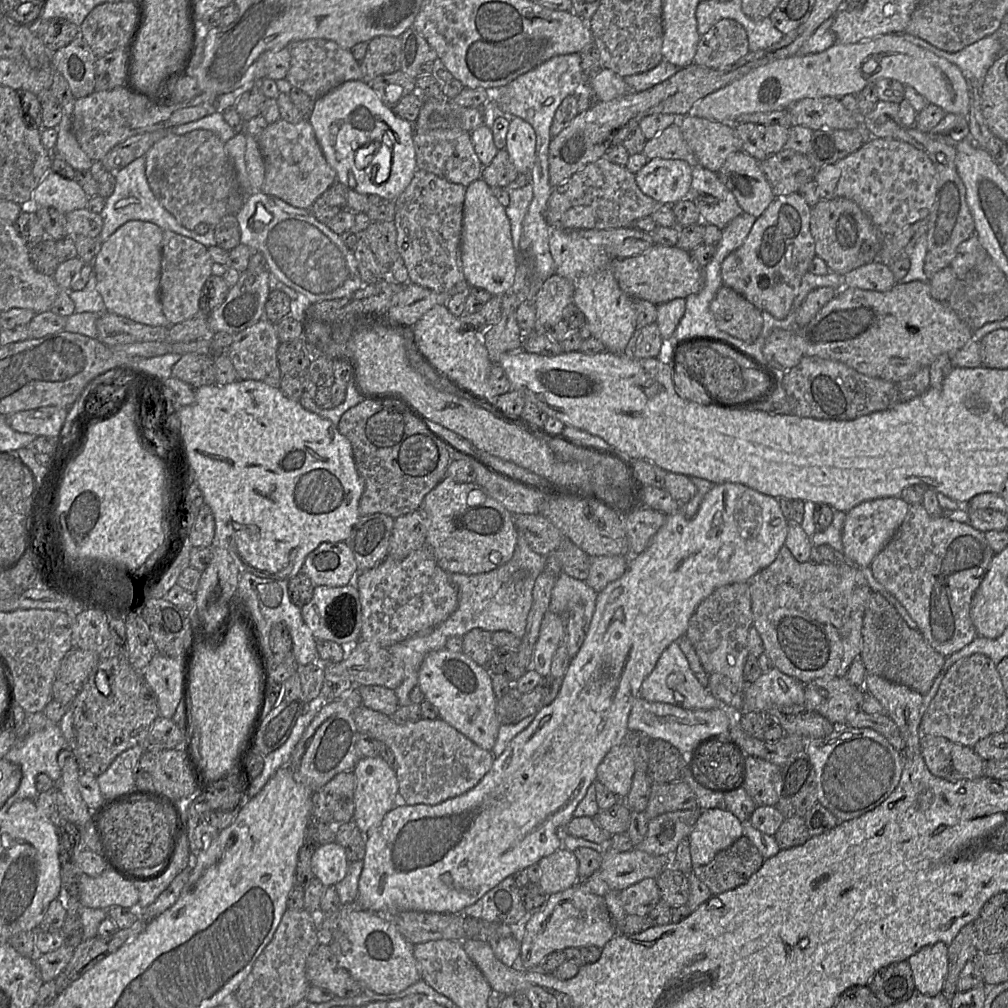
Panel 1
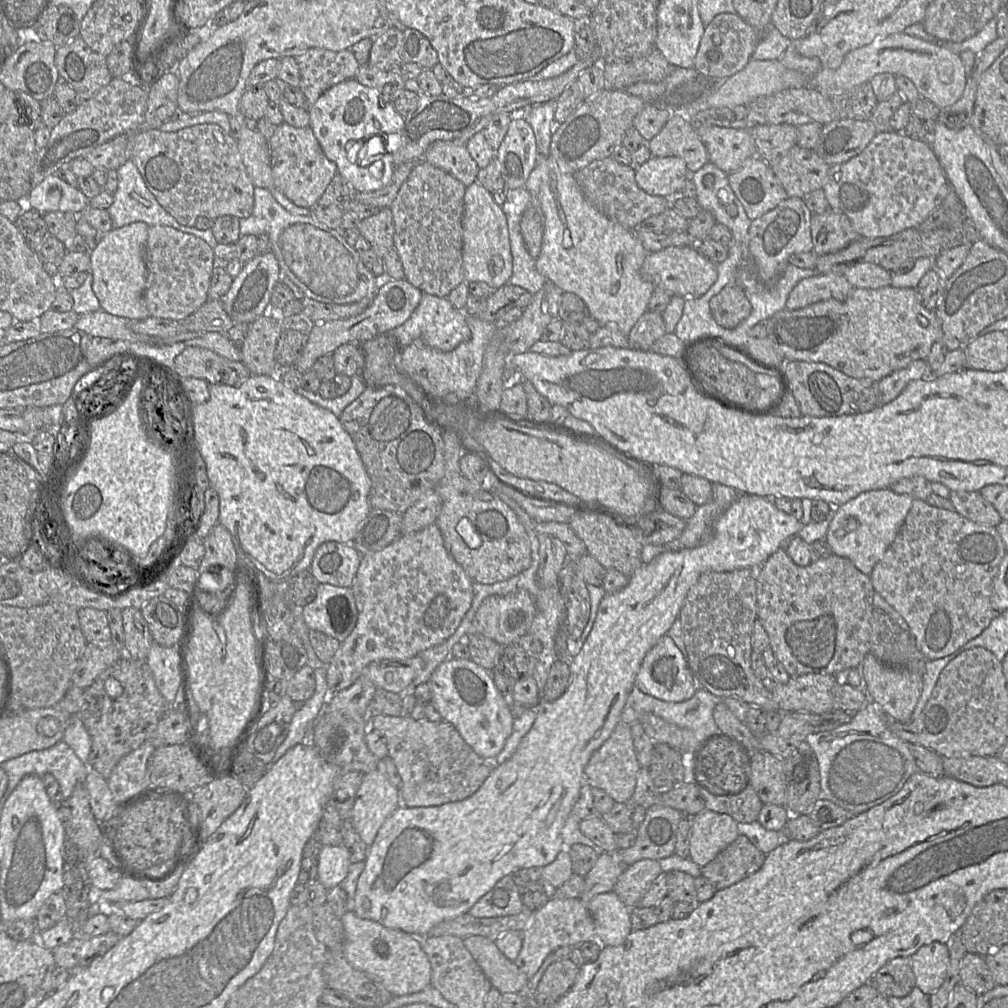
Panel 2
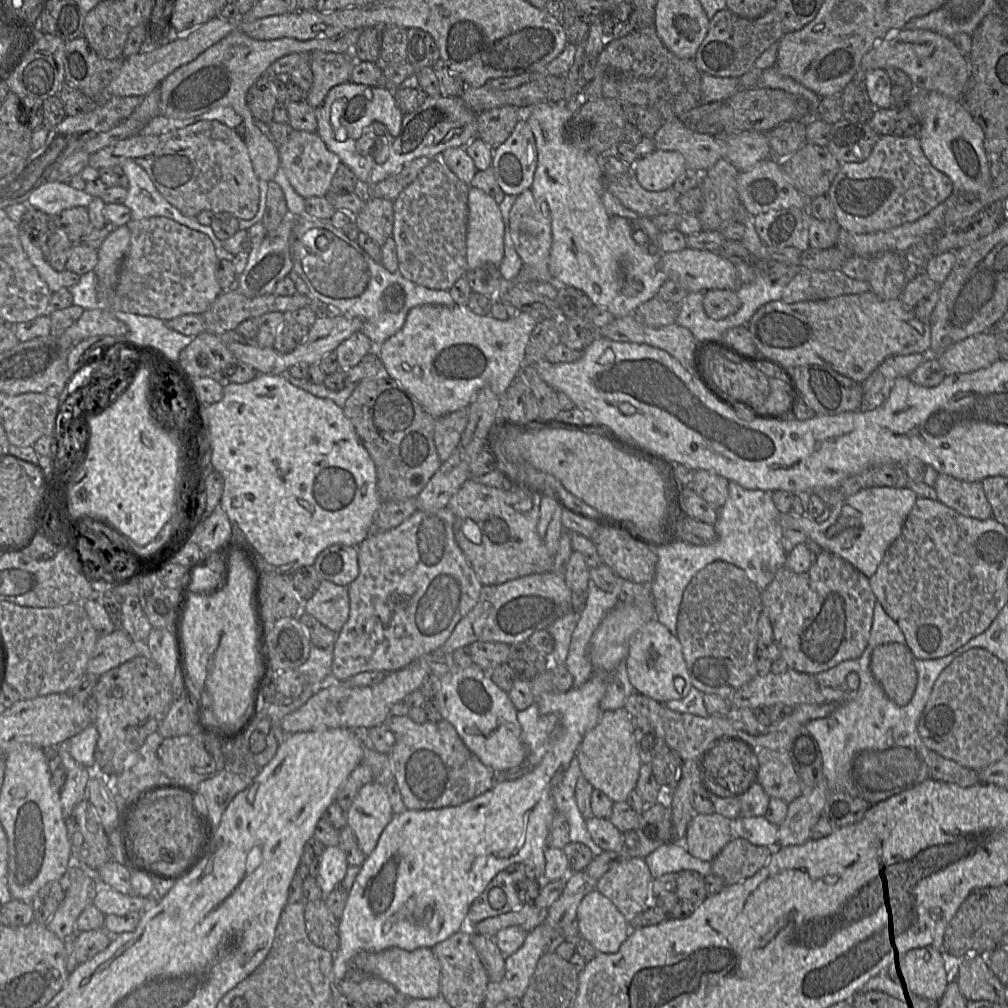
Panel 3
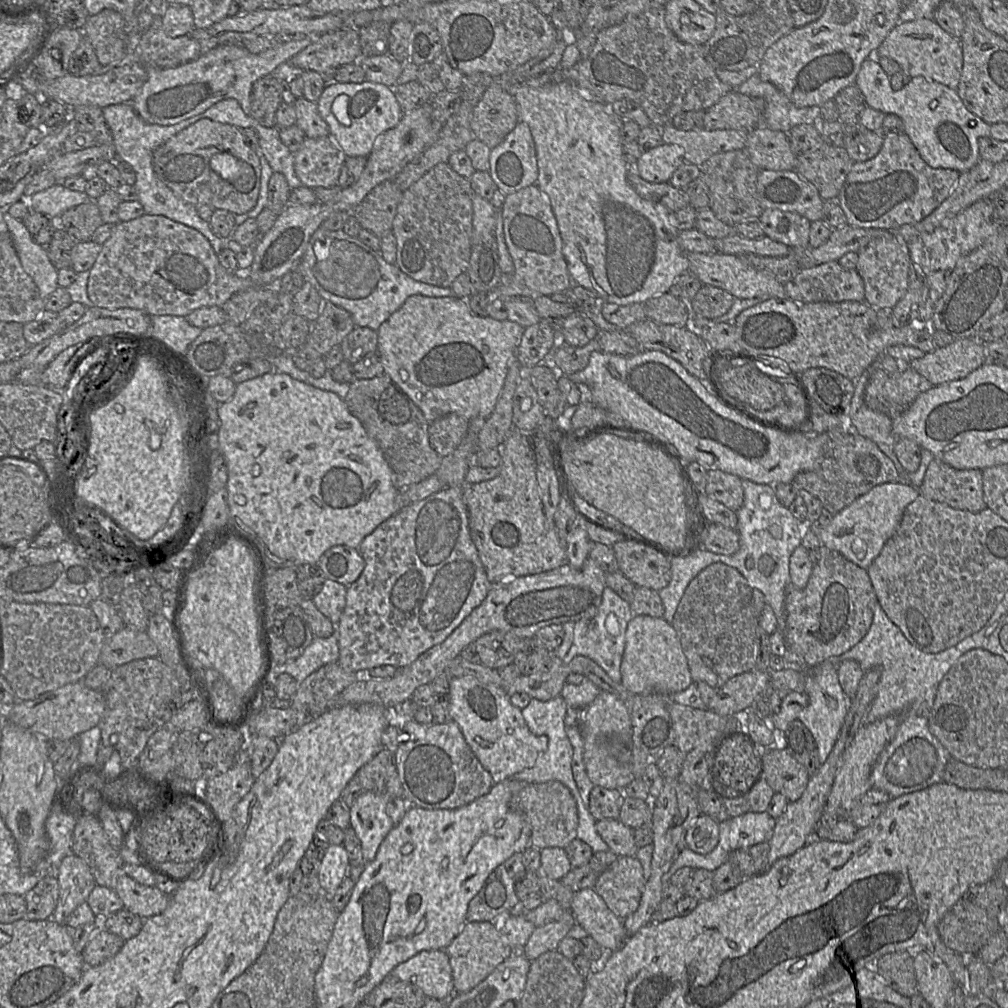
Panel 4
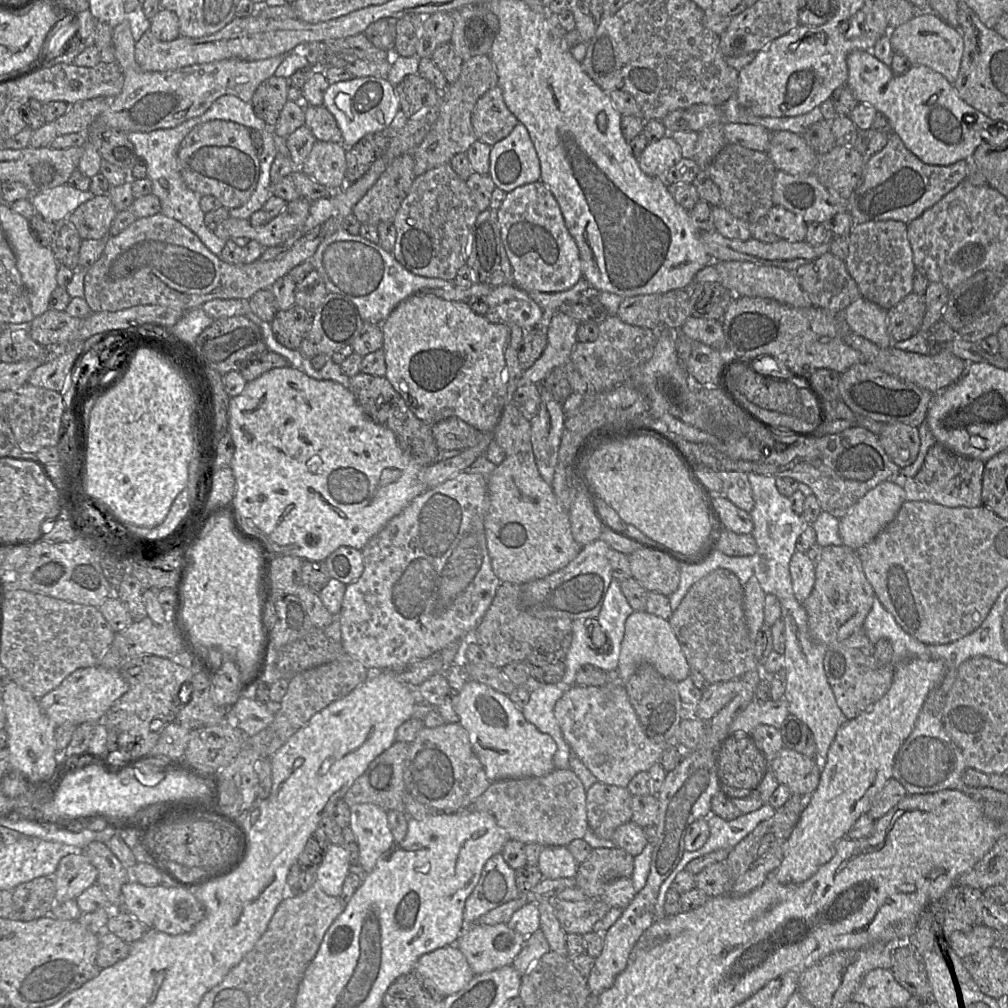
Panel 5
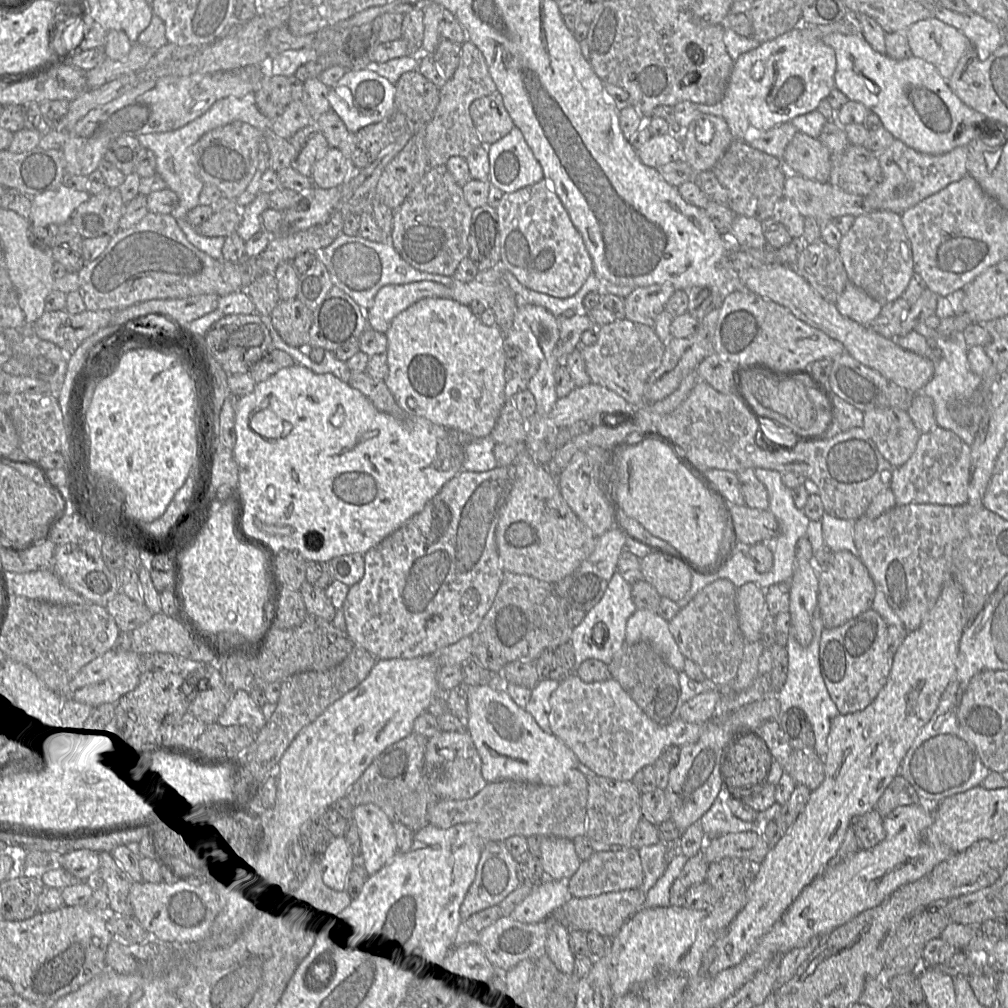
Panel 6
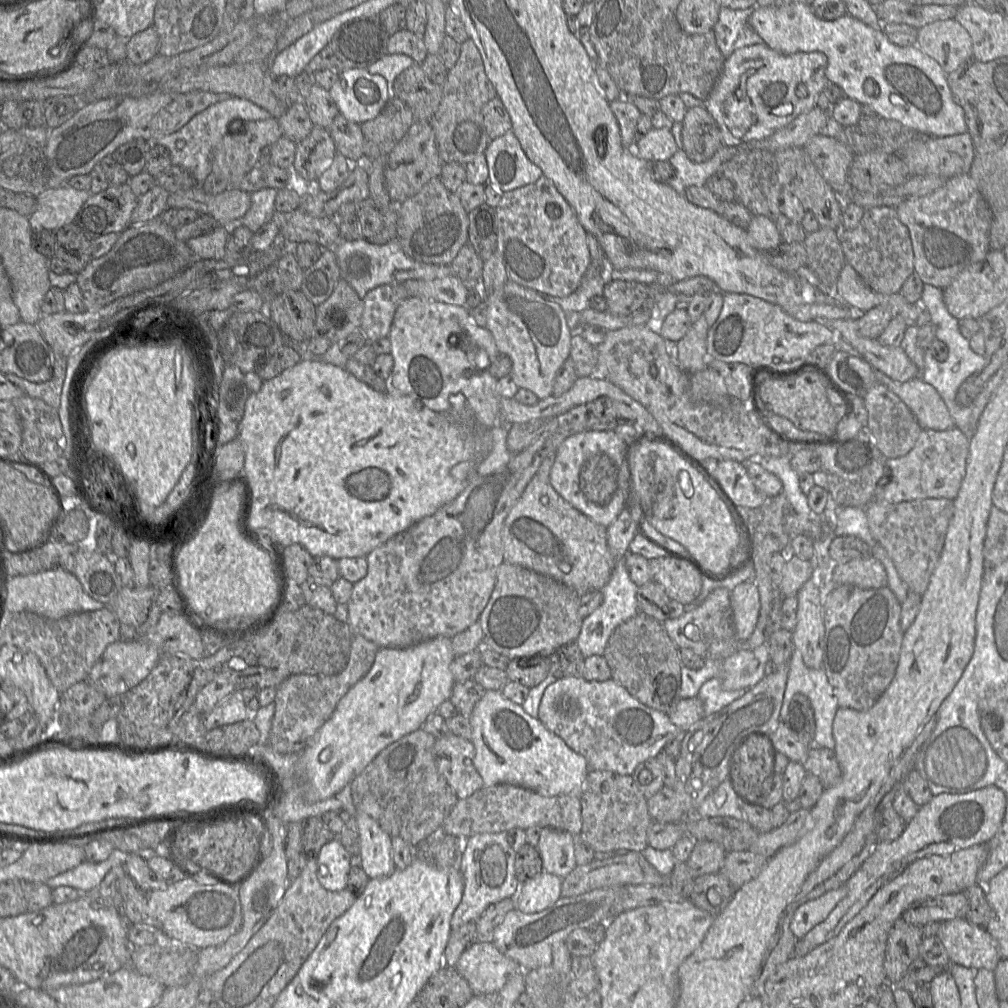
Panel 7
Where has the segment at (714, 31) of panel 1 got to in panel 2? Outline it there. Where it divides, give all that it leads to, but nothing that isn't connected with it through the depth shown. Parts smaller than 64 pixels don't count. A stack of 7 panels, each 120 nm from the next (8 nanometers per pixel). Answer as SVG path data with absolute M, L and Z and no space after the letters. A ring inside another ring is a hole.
M720 13L705 27L694 60L694 68L711 81L723 81L745 67L763 36L737 13Z

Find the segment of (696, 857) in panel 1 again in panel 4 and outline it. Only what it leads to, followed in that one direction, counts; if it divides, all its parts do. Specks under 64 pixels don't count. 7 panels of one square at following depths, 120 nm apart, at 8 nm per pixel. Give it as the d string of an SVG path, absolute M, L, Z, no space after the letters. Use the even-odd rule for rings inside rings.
M701 813L686 833L686 847L698 854L710 853L719 841L718 823L712 817Z

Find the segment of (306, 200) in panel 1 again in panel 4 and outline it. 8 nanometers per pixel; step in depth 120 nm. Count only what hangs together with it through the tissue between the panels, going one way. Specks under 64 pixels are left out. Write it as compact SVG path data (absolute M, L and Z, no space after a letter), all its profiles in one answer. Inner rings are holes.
M331 136L306 137L293 154L294 170L302 184L308 188L331 188L338 185L346 155Z

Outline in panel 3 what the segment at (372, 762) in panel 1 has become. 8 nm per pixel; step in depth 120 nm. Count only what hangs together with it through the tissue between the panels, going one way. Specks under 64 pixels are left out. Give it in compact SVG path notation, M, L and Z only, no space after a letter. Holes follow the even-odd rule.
M372 781L364 785L347 811L347 825L355 833L359 846L368 856L393 818L386 786Z

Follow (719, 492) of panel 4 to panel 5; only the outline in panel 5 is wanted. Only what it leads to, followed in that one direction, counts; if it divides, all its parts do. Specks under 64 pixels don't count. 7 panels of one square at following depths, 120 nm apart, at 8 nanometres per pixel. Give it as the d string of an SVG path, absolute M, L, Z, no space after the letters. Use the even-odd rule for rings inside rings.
M721 471L718 475L723 482L723 490L721 494L715 495L723 495L735 506L750 513L754 508L754 499L747 473Z

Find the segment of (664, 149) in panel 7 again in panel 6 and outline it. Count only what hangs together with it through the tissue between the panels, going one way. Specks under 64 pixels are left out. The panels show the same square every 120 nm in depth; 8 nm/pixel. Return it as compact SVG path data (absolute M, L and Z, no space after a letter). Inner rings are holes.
M679 133L651 136L638 150L643 164L658 169L659 167L678 160L681 157L681 139Z

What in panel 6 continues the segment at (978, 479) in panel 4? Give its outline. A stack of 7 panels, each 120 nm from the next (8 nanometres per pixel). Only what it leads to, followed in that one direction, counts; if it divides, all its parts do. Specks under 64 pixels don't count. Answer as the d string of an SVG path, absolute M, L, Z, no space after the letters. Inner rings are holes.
M937 426L933 431L921 434L909 460L904 465L893 469L889 488L895 496L897 506L910 503L963 505L968 499L970 467L970 447L954 432Z

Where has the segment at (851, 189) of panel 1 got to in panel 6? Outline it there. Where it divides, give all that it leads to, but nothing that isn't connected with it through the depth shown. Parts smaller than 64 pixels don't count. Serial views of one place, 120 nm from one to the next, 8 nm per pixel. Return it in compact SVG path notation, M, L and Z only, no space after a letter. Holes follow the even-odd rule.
M898 139L877 154L882 170L881 182L869 193L875 198L875 210L902 214L921 200L937 193L952 182L967 175L967 146L931 155L918 152Z

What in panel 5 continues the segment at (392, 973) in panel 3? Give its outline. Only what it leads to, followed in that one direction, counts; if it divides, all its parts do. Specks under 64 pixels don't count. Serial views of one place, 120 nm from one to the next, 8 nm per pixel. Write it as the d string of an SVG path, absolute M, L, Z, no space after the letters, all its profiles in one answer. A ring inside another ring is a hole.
M456 945L445 946L423 954L418 959L413 971L429 981L444 997L463 989L475 976L466 957Z

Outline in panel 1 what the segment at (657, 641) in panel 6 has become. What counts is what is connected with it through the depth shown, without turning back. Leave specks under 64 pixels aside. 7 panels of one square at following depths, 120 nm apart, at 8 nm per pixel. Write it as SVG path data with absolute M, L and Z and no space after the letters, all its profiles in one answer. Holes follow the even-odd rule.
M677 642L671 643L661 654L653 671L643 680L640 697L688 710L710 710L725 707L708 688L703 687L692 672L686 656Z

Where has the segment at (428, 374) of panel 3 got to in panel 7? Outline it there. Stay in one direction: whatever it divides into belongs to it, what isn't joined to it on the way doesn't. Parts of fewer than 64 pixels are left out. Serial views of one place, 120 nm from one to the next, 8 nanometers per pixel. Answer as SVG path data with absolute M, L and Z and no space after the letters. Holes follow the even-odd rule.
M410 296L397 307L388 338L391 344L390 354L394 359L389 380L390 391L407 395L436 412L450 410L456 402L450 402L449 397L462 394L480 424L491 429L499 422L502 397L496 389L498 379L490 374L488 368L479 369L475 363L475 356L476 352L482 349L492 363L500 352L491 332L472 320L467 307Z

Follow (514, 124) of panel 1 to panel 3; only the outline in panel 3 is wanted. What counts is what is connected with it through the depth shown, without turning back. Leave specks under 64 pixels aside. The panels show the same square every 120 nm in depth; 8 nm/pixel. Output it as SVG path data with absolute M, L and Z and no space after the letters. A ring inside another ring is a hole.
M520 119L511 135L493 152L492 169L506 195L519 196L531 189L537 168L536 142L526 119Z

